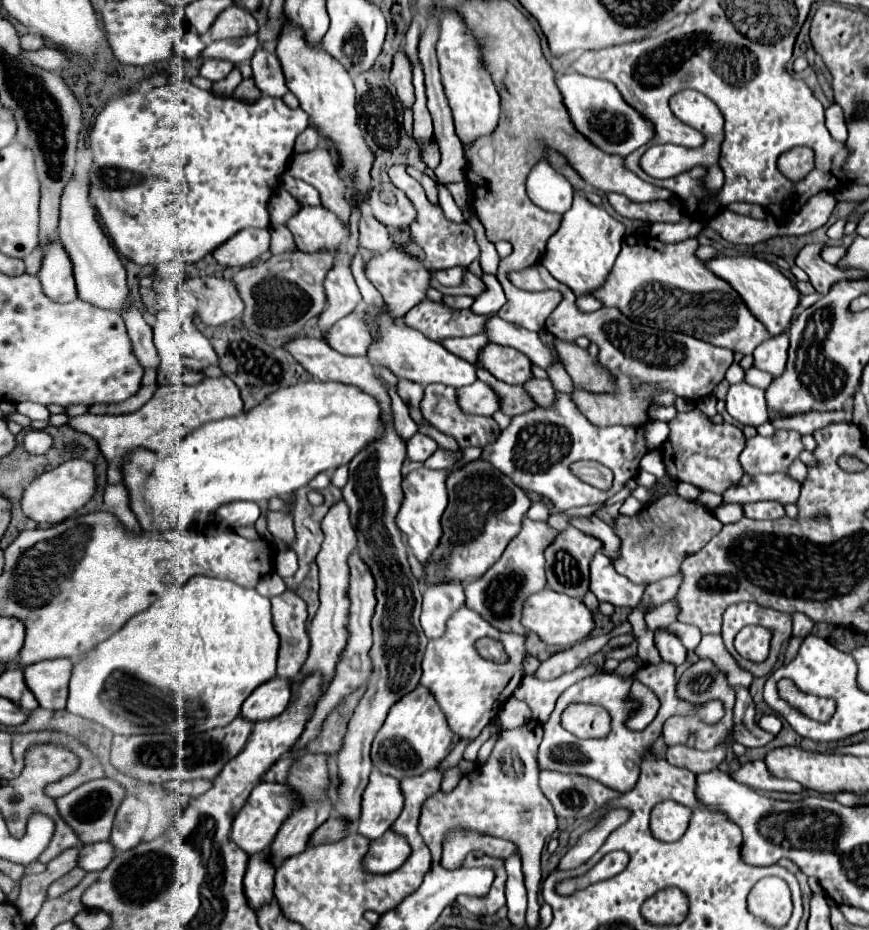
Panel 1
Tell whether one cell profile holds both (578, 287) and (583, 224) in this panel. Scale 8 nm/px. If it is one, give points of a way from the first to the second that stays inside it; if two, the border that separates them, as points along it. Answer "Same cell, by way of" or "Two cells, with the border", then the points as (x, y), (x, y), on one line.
Same cell, by way of (572, 276), (581, 262)

